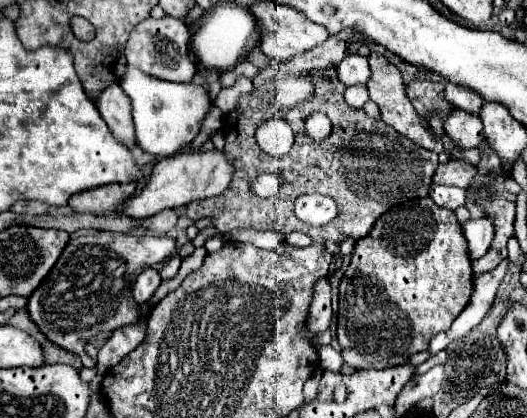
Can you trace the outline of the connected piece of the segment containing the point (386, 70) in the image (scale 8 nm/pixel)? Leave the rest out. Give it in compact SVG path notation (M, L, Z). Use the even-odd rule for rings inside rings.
M372 52L370 58L368 58L368 62L370 62L370 70L372 70L372 76L370 76L370 82L368 82L368 92L370 92L370 100L374 100L378 104L382 120L388 126L392 126L396 132L400 132L402 136L414 140L418 146L422 146L426 150L442 152L444 144L440 142L440 136L432 132L432 128L428 126L428 122L410 104L410 100L406 96L406 86L404 86L400 70L392 62L388 62L386 56L382 56L378 52Z

